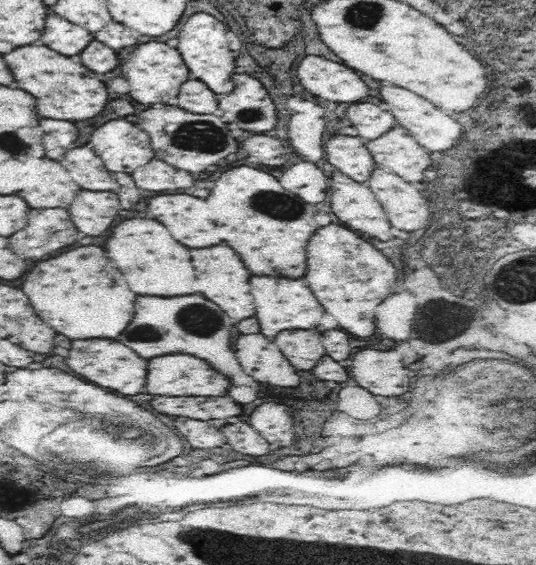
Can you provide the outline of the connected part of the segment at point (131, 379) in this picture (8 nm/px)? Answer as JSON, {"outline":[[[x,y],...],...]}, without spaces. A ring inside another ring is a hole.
{"outline":[[[87,339],[87,341],[75,341],[71,343],[71,351],[67,357],[67,365],[85,377],[87,381],[113,389],[113,393],[119,391],[119,395],[137,395],[143,391],[145,377],[147,377],[147,361],[137,357],[129,347],[109,341],[109,339]]]}

